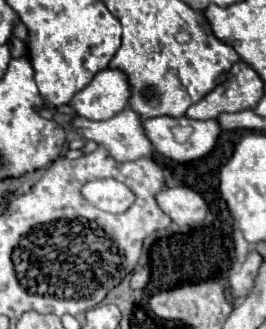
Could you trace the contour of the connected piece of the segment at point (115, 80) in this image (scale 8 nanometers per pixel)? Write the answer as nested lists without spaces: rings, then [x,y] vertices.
[[[102,69],[94,75],[90,85],[76,93],[72,107],[80,117],[102,121],[118,115],[130,99],[128,75],[120,69]]]

